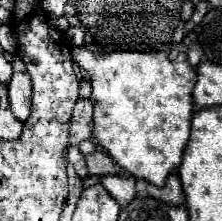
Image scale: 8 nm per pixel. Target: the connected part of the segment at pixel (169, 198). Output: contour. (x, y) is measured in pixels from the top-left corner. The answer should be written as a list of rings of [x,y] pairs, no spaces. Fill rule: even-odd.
[[[175,172],[169,174],[165,186],[147,184],[147,192],[149,192],[149,196],[153,196],[157,200],[163,200],[167,204],[183,204],[185,202],[183,190],[181,190],[181,180],[179,180],[179,176]]]

